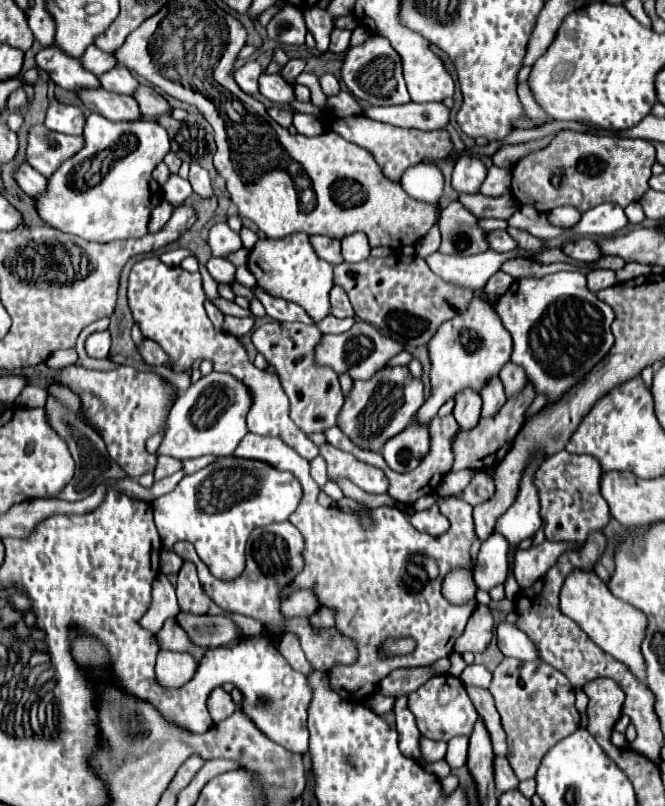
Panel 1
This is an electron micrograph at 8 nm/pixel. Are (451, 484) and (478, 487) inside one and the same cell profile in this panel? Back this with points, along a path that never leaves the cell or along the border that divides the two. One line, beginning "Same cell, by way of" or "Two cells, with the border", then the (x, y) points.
Two cells, with the border (458, 495), (468, 486), (468, 483), (472, 480), (472, 475), (475, 475), (477, 472)

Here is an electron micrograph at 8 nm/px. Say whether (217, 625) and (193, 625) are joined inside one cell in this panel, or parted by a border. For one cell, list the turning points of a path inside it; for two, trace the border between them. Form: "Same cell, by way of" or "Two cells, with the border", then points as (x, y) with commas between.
Same cell, by way of (207, 622)

